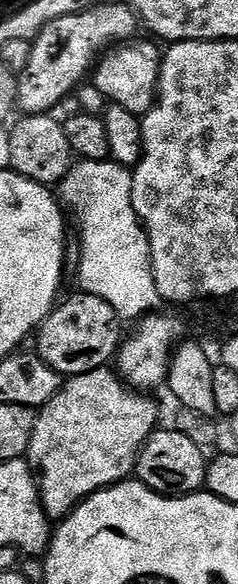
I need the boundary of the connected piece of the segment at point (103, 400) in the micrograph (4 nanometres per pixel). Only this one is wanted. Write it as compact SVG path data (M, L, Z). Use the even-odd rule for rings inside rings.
M102 368L100 370L92 370L86 374L72 375L62 385L61 391L47 405L40 407L37 423L35 424L35 432L31 436L27 461L33 470L33 477L37 479L37 491L41 493L41 503L45 505L45 512L50 519L60 520L66 518L80 502L84 502L92 494L98 494L101 490L108 490L110 486L115 486L118 482L126 481L136 471L137 458L140 456L142 448L145 447L145 441L153 435L153 431L158 429L159 426L159 422L157 422L157 406L149 398L152 397L148 393L138 392L126 385L112 369Z

